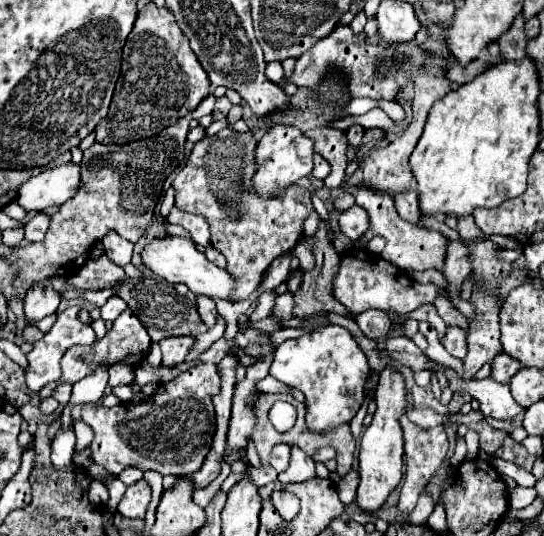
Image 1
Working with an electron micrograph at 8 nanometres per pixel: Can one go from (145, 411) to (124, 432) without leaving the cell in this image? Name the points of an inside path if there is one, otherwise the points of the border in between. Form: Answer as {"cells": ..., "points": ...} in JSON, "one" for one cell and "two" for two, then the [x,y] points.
{"cells":"one","points":[[127,418]]}

